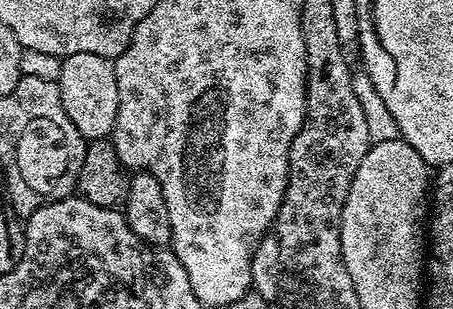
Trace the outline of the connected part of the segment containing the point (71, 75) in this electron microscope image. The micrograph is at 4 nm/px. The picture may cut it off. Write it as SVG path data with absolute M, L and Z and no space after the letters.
M73 53L62 60L57 82L61 105L65 105L69 121L73 121L84 139L90 141L108 138L117 121L117 77L114 62L97 53Z

